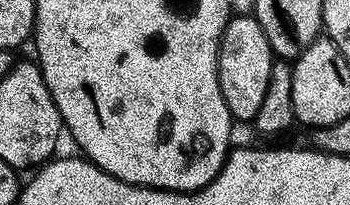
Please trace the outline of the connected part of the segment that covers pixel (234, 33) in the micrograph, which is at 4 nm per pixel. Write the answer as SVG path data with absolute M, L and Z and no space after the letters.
M253 16L232 17L219 45L219 87L236 123L254 123L269 88L272 63L271 45L259 21Z

